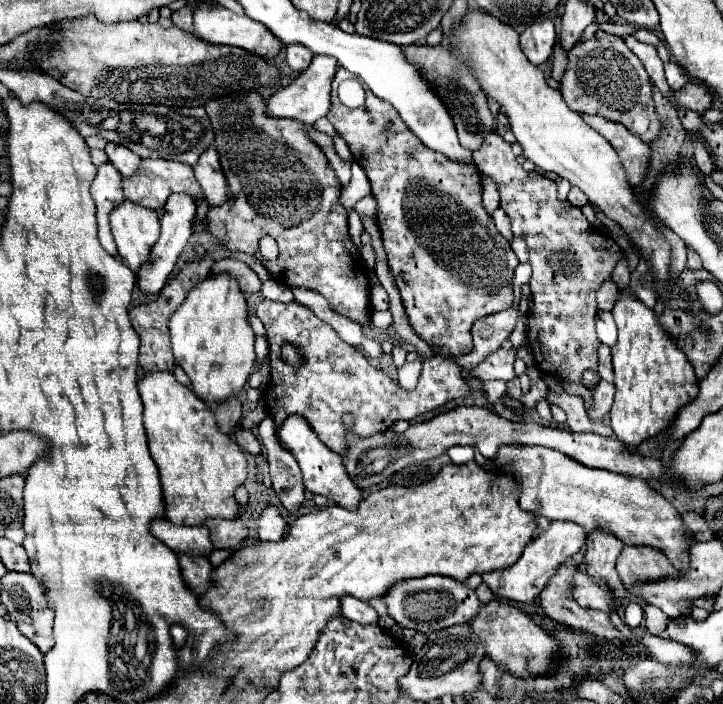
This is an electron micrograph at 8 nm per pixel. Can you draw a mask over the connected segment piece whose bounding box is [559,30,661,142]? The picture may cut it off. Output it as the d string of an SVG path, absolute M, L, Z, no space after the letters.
M597 30L595 36L591 40L585 42L577 42L571 50L569 50L569 62L567 62L567 70L559 82L559 90L563 94L563 100L567 102L567 106L575 112L581 114L599 114L607 120L619 122L623 124L631 134L639 136L645 142L651 142L657 138L659 134L659 118L655 114L653 108L653 100L651 100L651 82L649 76L645 76L645 66L641 64L641 60L627 48L627 44L623 42L623 38L607 34L603 30Z

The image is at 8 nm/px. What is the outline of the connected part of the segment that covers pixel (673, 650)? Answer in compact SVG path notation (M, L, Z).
M643 628L641 632L641 638L639 638L639 644L643 646L643 650L663 662L663 664L683 664L687 660L691 660L693 652L681 644L675 644L671 640L665 640L665 638L659 638L655 634L651 634L647 628Z

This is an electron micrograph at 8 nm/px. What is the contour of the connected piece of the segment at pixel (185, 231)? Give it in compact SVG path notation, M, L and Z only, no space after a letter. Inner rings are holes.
M173 194L167 204L165 204L165 212L159 218L161 222L161 236L159 240L153 244L151 248L151 256L149 256L149 264L143 264L139 268L139 288L141 292L147 294L157 294L163 286L167 276L171 274L171 270L175 268L177 258L181 256L181 252L185 250L185 246L189 244L191 238L191 218L195 218L195 210L197 210L197 200L189 194Z

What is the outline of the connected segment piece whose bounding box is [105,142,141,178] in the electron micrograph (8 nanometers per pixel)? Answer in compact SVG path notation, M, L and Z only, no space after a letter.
M109 142L109 144L105 146L105 152L107 152L109 162L111 162L125 178L131 178L131 176L137 172L141 158L135 156L129 148L123 148L123 146L119 146L119 144L111 144L111 142Z

